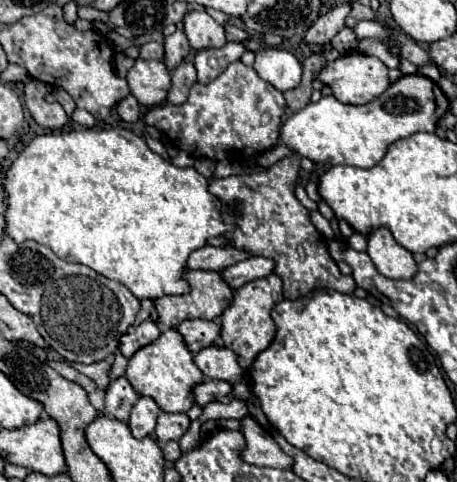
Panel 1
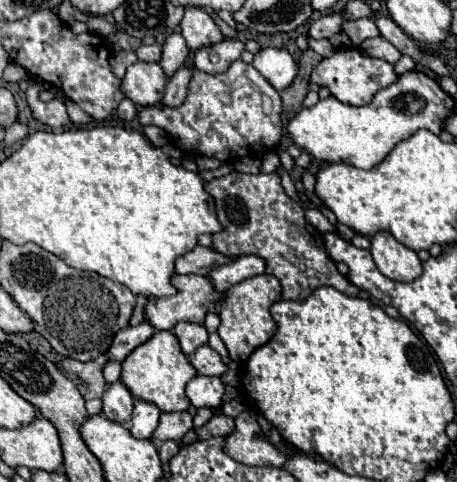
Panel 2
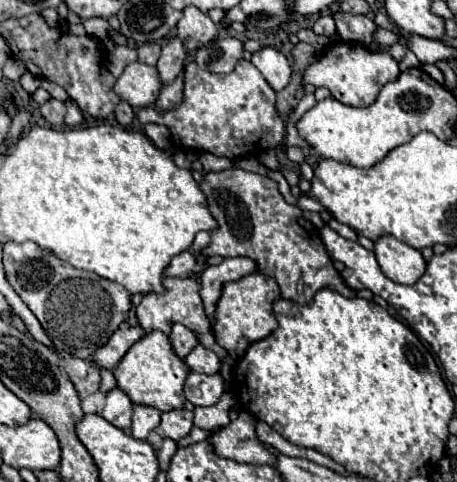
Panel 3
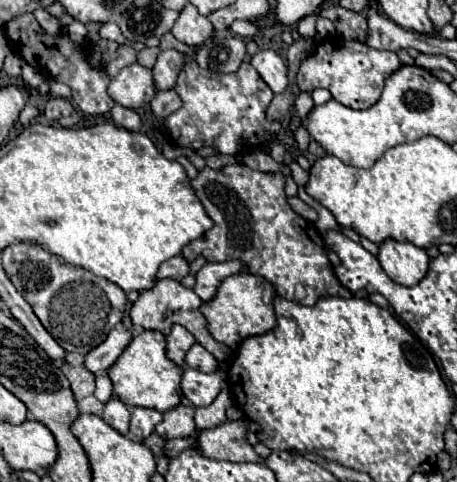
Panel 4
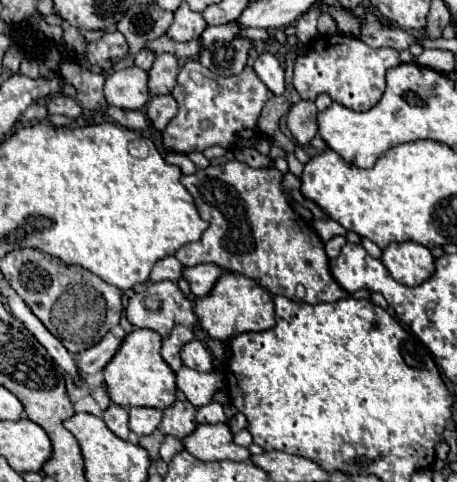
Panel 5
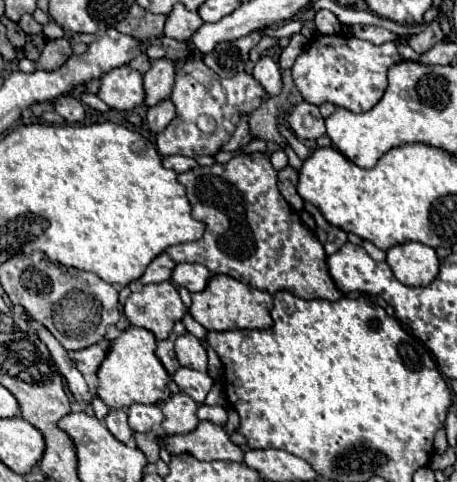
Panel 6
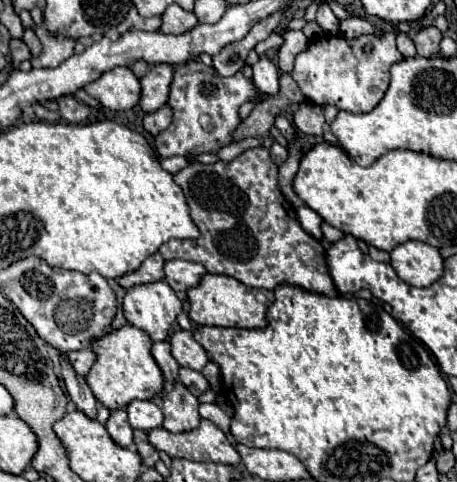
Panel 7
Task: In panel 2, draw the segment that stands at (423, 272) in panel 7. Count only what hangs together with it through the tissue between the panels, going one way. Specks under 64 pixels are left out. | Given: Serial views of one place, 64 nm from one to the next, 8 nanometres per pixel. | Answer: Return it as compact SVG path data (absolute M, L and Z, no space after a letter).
M378 232L372 238L370 252L378 270L390 280L412 282L422 272L422 262L418 254L400 244L390 232Z

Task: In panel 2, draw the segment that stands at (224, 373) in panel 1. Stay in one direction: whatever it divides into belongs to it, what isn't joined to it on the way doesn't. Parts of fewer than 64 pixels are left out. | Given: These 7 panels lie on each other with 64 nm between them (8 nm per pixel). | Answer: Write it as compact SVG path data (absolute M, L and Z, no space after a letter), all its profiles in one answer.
M208 344L200 346L188 358L190 358L190 364L196 368L196 372L204 374L204 376L222 376L226 370L226 364L222 362L220 354L214 352Z

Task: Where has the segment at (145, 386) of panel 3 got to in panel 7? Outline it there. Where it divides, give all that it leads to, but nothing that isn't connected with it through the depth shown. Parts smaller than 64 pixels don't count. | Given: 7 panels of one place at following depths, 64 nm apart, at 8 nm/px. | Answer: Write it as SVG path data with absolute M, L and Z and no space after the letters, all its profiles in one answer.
M130 324L112 330L92 342L96 360L84 378L102 406L106 406L108 410L126 408L132 400L152 400L160 392L164 378L156 360L150 354L150 346L150 336L144 330Z

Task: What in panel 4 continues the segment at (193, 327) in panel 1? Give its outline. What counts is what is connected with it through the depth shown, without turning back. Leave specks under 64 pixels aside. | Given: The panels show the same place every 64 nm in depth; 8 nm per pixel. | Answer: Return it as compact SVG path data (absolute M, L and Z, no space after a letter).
M180 324L172 326L172 332L166 338L166 356L176 364L184 366L184 354L186 350L196 342L196 338Z

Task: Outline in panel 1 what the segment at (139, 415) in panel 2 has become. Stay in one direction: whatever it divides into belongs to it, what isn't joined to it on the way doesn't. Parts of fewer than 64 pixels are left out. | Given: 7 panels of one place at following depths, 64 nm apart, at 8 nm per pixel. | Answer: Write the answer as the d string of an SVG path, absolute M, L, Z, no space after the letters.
M138 398L138 402L132 408L130 414L130 432L134 434L134 438L146 438L152 436L154 428L156 428L156 418L160 414L158 404L152 398Z

